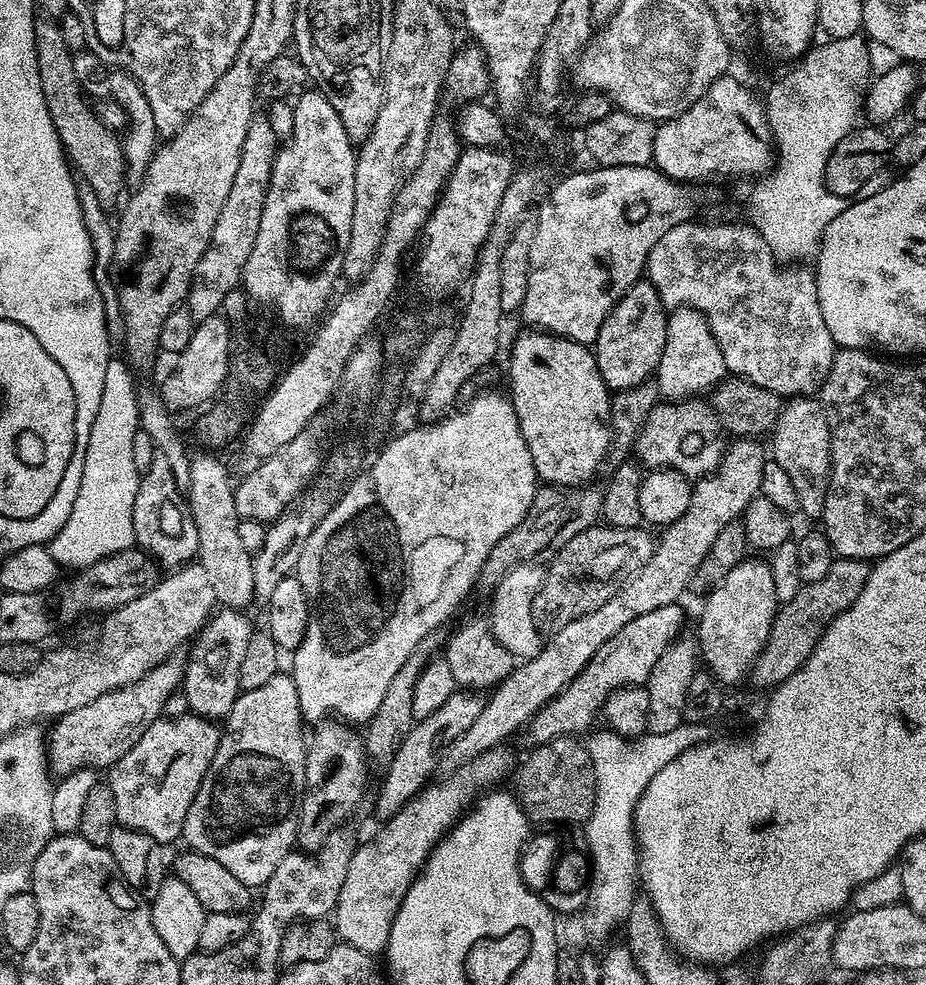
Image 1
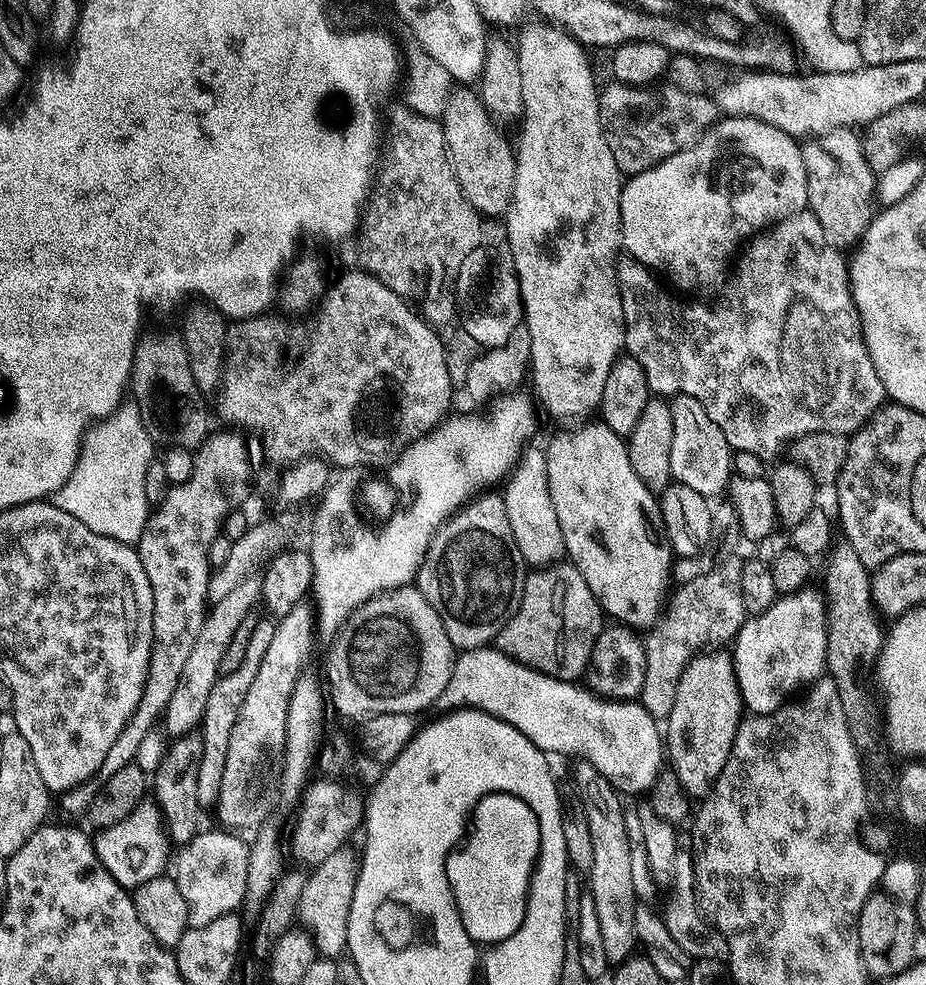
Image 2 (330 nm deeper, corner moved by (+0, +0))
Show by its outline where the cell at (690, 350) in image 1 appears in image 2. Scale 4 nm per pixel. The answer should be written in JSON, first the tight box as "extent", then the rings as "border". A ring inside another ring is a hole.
{"extent":[670,395,734,498],"border":[[[682,395],[671,397],[670,418],[674,418],[674,446],[670,446],[670,470],[673,481],[682,486],[690,486],[690,490],[698,490],[698,494],[709,498],[715,498],[719,492],[723,493],[733,471],[734,455],[734,449],[726,442],[726,434],[722,434],[722,430],[714,426],[710,414],[706,414],[706,406],[702,406],[698,398]]]}

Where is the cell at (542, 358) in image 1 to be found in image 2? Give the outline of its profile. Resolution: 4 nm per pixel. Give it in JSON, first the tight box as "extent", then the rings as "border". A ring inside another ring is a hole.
{"extent":[546,422,674,630],"border":[[[603,422],[584,424],[573,432],[560,432],[546,444],[546,474],[550,486],[550,502],[554,502],[558,526],[562,526],[567,559],[578,570],[578,574],[586,578],[586,586],[590,586],[601,609],[616,619],[613,621],[633,630],[651,628],[656,623],[662,610],[662,601],[669,591],[674,553],[667,543],[662,542],[658,532],[656,537],[656,532],[652,529],[648,508],[655,509],[658,500],[644,485],[642,478],[634,474],[625,437],[614,434],[614,430],[610,430],[610,426]]]}

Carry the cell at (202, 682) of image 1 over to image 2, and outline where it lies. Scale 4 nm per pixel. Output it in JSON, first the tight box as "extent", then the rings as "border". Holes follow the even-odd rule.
{"extent":[154,730,204,846],"border":[[[193,730],[171,741],[168,753],[160,760],[154,776],[154,793],[166,821],[166,827],[173,845],[183,846],[191,842],[196,833],[201,831],[200,812],[202,806],[198,802],[198,766],[202,766],[204,753],[204,737]]]}

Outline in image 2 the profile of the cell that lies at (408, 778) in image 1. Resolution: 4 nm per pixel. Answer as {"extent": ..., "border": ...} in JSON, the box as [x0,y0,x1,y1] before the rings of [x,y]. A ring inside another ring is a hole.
{"extent":[494,562,602,681],"border":[[[571,562],[549,564],[525,575],[522,602],[518,602],[518,610],[508,619],[506,626],[502,626],[494,644],[509,659],[516,660],[527,668],[547,676],[559,676],[562,680],[575,681],[576,675],[585,671],[594,642],[602,631],[600,616],[602,617],[600,602],[594,598],[590,586],[586,586],[586,578],[578,574],[575,566]]]}

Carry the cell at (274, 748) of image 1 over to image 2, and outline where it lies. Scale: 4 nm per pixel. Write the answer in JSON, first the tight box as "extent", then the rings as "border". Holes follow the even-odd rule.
{"extent":[198,618,277,806],"border":[[[272,618],[257,619],[254,634],[250,634],[250,643],[246,645],[246,655],[238,665],[238,670],[225,672],[217,679],[216,685],[210,690],[210,699],[206,701],[206,710],[202,721],[202,735],[204,737],[204,753],[202,766],[198,766],[198,802],[201,806],[215,805],[220,794],[220,783],[223,780],[224,763],[227,758],[227,744],[236,720],[242,710],[243,700],[251,683],[257,677],[258,668],[273,641],[277,621]]]}

